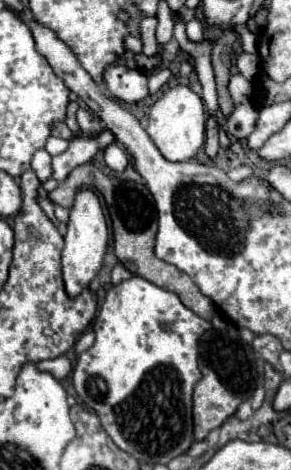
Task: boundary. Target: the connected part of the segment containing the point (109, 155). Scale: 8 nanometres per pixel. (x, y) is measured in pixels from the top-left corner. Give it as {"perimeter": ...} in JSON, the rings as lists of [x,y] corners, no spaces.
{"perimeter":[[[111,143],[109,147],[105,147],[105,151],[103,151],[103,159],[105,159],[105,163],[107,163],[107,167],[109,169],[113,169],[113,171],[125,171],[125,167],[127,167],[127,155],[125,155],[125,151],[123,151],[123,147],[119,145],[119,143]]]}

